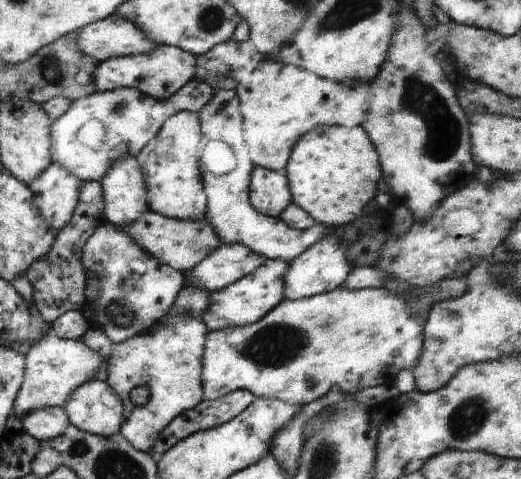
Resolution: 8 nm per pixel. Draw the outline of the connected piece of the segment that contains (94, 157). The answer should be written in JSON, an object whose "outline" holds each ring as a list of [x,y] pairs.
{"outline":[[[192,78],[180,91],[177,91],[168,100],[155,100],[144,95],[136,88],[120,88],[113,91],[97,92],[92,95],[72,101],[70,108],[56,120],[52,120],[50,126],[50,142],[52,142],[52,164],[62,164],[66,170],[70,170],[78,180],[97,181],[104,178],[112,164],[115,155],[128,154],[138,157],[140,150],[158,134],[162,124],[176,114],[176,112],[187,111],[198,114],[199,111],[212,99],[214,89],[203,81]]]}

